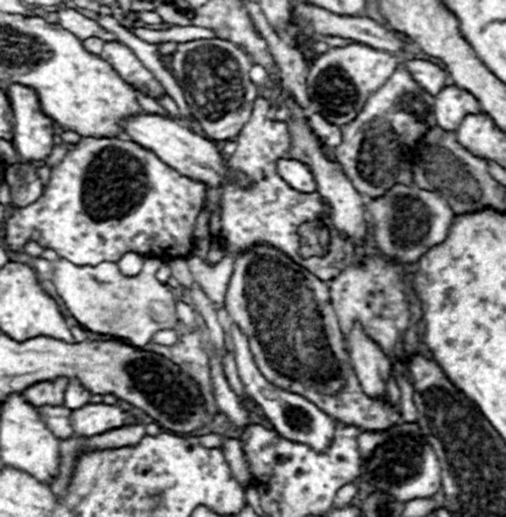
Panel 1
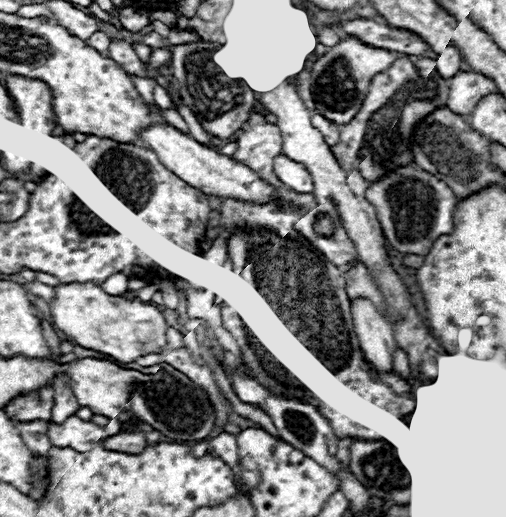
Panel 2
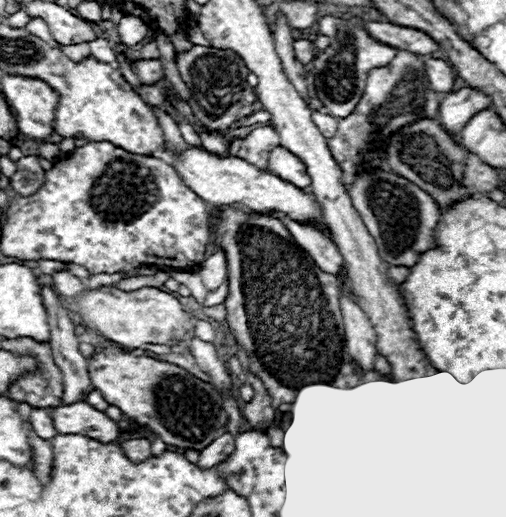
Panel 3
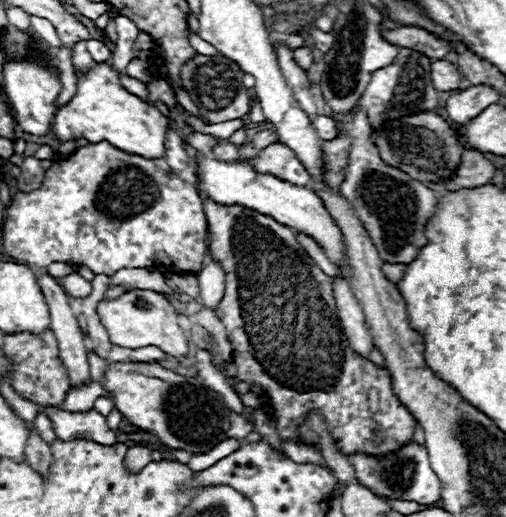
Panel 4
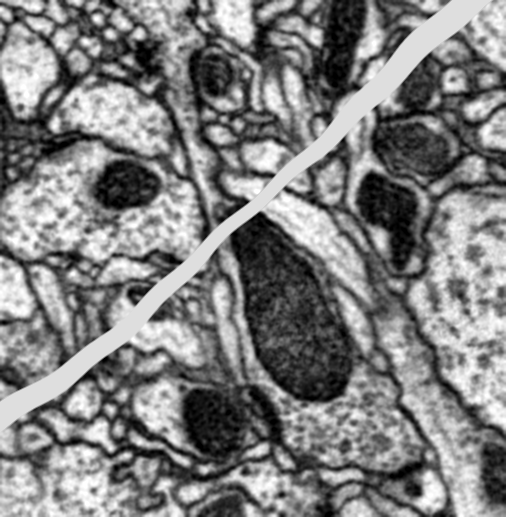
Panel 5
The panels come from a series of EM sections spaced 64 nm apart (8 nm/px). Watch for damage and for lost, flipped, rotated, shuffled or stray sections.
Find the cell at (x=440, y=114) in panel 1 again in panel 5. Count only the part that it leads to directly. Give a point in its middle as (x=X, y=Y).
(x=476, y=111)

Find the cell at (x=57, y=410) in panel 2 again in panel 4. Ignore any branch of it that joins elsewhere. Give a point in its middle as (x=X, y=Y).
(x=71, y=339)

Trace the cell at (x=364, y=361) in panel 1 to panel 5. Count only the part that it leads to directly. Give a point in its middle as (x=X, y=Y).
(x=357, y=323)

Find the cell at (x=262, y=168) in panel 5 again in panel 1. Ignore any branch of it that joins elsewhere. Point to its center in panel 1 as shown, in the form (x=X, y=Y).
(x=298, y=175)

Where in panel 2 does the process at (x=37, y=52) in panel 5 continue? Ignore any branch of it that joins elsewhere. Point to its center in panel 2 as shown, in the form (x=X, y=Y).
(x=37, y=119)

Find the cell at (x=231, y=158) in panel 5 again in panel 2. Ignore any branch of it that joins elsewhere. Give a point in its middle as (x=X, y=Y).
(x=193, y=127)

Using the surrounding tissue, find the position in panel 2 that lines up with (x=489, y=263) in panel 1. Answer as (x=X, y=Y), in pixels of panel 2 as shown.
(x=497, y=252)

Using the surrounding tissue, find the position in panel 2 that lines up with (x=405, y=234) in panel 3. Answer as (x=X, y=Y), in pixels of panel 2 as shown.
(x=417, y=222)

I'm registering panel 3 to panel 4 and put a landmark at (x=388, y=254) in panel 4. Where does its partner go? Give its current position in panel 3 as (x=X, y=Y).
(x=388, y=257)

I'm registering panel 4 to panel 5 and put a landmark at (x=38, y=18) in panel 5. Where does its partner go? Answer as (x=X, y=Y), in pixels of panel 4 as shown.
(x=46, y=23)

